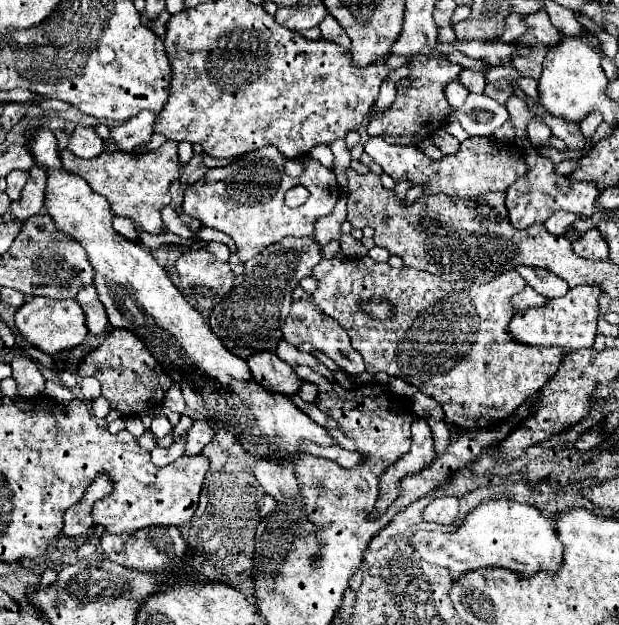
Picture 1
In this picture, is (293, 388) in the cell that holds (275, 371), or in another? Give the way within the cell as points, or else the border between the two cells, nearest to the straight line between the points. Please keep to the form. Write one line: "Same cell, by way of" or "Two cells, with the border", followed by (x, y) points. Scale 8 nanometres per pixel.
Same cell, by way of (284, 378)

